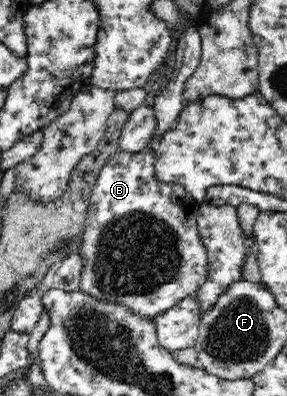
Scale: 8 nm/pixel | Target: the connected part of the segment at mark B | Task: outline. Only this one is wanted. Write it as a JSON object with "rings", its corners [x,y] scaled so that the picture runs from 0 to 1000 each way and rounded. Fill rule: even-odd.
{"rings":[[[523,371],[519,376],[523,379],[516,381],[502,379],[481,386],[411,381],[390,394],[390,399],[383,399],[383,404],[376,404],[376,412],[355,424],[355,429],[341,434],[331,467],[321,477],[321,490],[314,492],[314,520],[296,556],[300,576],[293,591],[286,591],[282,614],[275,616],[272,641],[282,644],[289,674],[272,730],[293,742],[310,742],[341,758],[362,758],[369,763],[387,763],[390,768],[422,768],[446,783],[463,783],[463,793],[533,808],[551,793],[571,793],[578,783],[592,783],[592,778],[613,773],[620,758],[683,745],[693,722],[707,712],[718,712],[718,699],[728,689],[728,667],[718,646],[718,629],[704,616],[679,553],[704,510],[676,505],[666,490],[655,490],[634,470],[610,460],[599,460],[599,465],[557,460],[540,447],[537,432],[544,374]]]}

